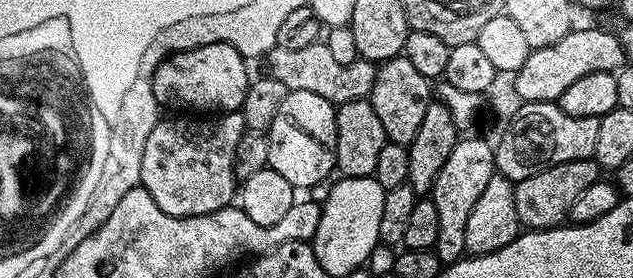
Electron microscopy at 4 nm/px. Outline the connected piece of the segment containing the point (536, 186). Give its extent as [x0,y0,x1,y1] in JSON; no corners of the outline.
[514,157,601,230]

